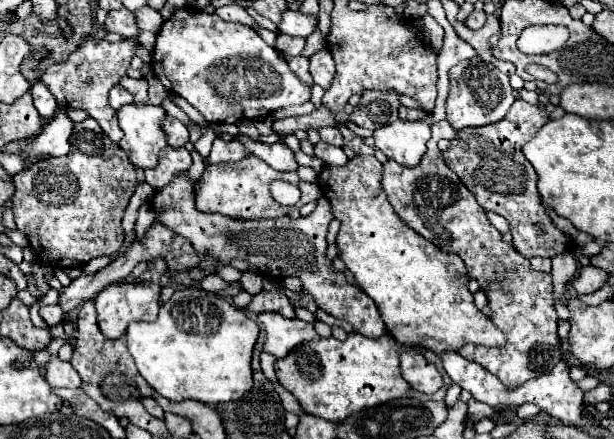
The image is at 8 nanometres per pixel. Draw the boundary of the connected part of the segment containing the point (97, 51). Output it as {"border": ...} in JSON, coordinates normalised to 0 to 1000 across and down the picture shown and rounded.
{"border":[[[147,82],[134,100],[134,109],[127,109],[124,118],[114,123],[114,132],[107,141],[94,141],[94,146],[81,150],[75,159],[75,169],[68,173],[68,187],[88,214],[88,223],[94,228],[94,241],[101,251],[111,251],[111,246],[137,251],[143,264],[160,273],[160,282],[166,287],[173,310],[186,328],[192,328],[199,319],[199,296],[192,287],[189,251],[176,237],[176,210],[179,210],[179,200],[186,200],[192,191],[195,173],[205,169],[215,128],[218,128],[218,91],[153,96],[153,87]]]}

